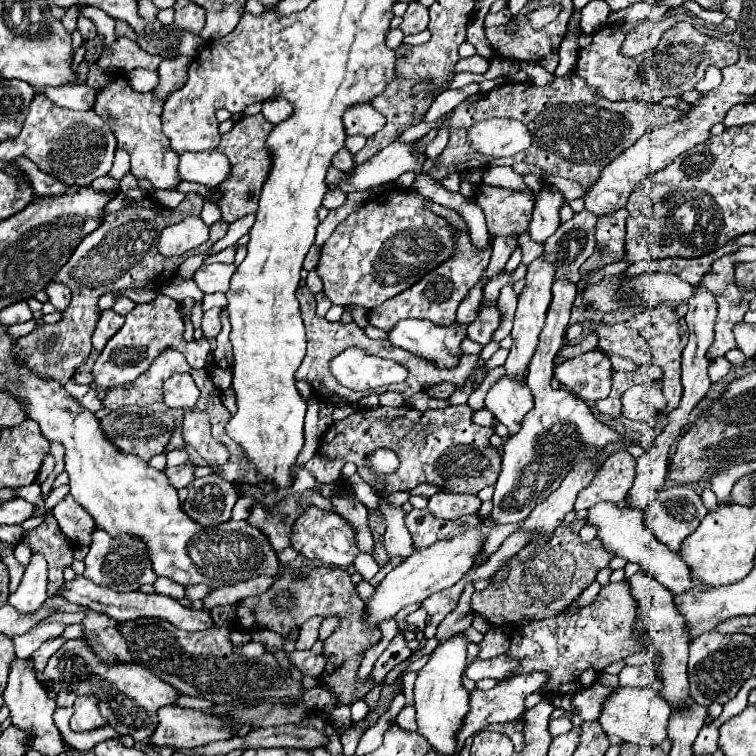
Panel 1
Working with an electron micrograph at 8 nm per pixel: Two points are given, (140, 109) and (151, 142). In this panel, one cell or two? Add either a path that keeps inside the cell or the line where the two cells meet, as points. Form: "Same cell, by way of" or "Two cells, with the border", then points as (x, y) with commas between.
Same cell, by way of (144, 126)

